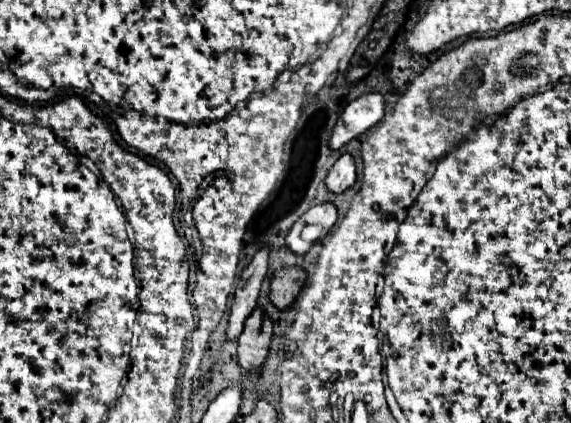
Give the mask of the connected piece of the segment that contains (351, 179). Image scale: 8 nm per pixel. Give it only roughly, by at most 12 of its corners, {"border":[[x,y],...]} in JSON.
{"border":[[342,154],[326,176],[332,192],[344,192],[356,182],[350,154]]}

